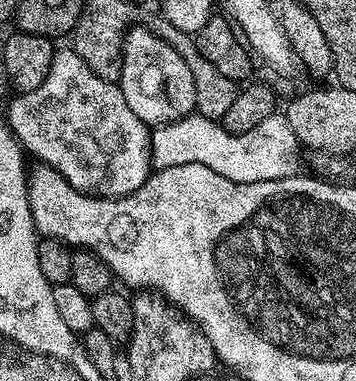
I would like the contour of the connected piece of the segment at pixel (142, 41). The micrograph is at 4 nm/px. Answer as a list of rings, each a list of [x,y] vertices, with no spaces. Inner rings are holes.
[[[139,23],[133,24],[122,40],[122,71],[118,82],[126,104],[130,111],[138,115],[149,127],[169,125],[188,116],[196,108],[196,84],[194,75],[190,75],[190,67],[170,43],[166,43],[152,32],[151,28],[144,29]]]

